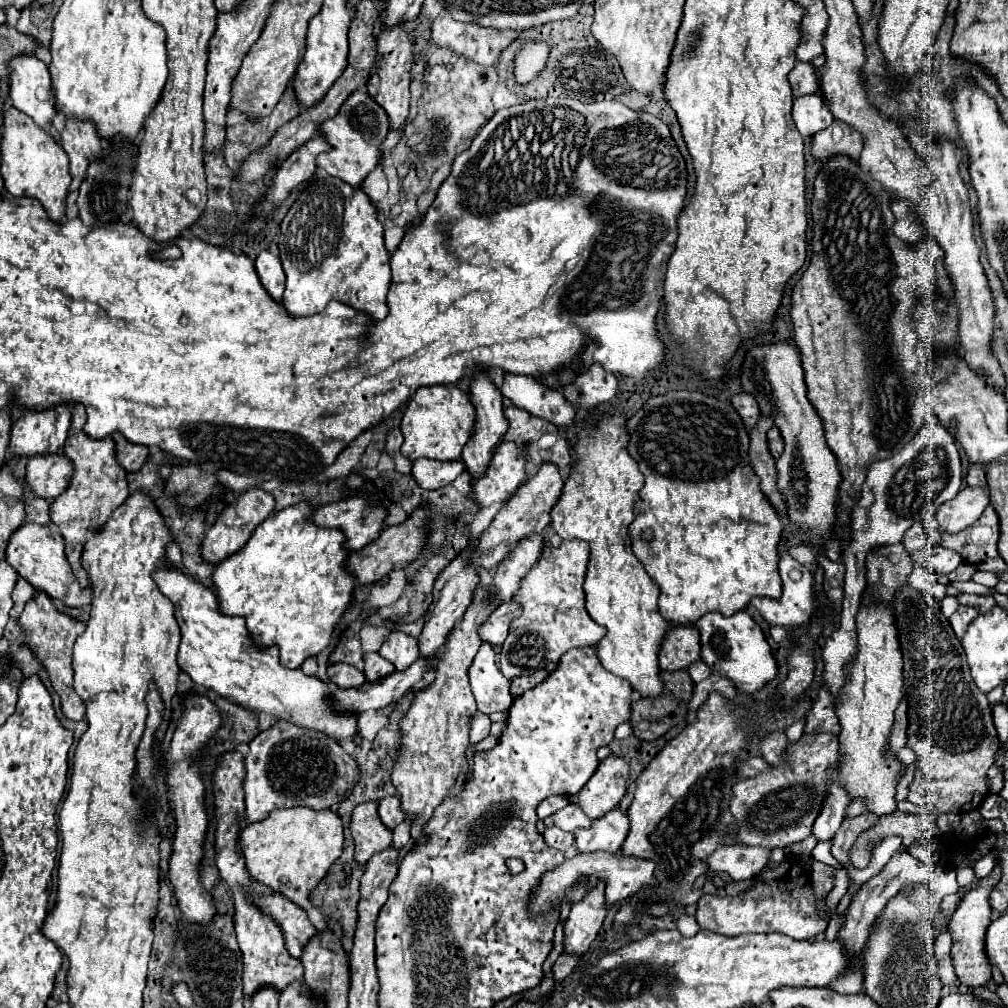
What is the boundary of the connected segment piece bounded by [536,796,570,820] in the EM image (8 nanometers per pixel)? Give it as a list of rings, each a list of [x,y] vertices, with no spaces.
[[[548,796],[544,802],[540,802],[540,806],[538,806],[538,818],[546,818],[546,816],[552,816],[554,812],[558,812],[560,808],[564,808],[566,804],[568,804],[570,800],[568,800],[568,796]]]

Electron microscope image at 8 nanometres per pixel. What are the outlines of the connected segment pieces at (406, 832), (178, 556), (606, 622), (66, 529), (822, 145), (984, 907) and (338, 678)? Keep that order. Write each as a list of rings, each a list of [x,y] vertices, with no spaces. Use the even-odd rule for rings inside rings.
[[[402,822],[396,830],[394,830],[394,844],[392,848],[400,852],[400,858],[404,856],[406,848],[408,848],[408,842],[410,842],[410,822]]]
[[[171,542],[168,546],[166,546],[166,557],[168,558],[168,561],[173,564],[173,566],[181,571],[184,571],[182,554],[177,542]]]
[[[600,416],[594,430],[582,430],[578,432],[578,444],[574,446],[576,458],[570,468],[570,476],[566,478],[562,496],[558,504],[552,508],[552,528],[564,538],[564,540],[586,540],[590,544],[590,562],[588,562],[588,574],[584,582],[586,592],[586,608],[592,620],[596,620],[600,626],[604,626],[608,632],[606,636],[596,644],[598,660],[602,668],[608,672],[624,678],[630,682],[630,686],[642,696],[642,698],[656,698],[664,690],[664,682],[660,678],[658,670],[658,652],[662,638],[666,636],[670,622],[664,620],[656,608],[658,602],[658,586],[650,580],[650,576],[644,570],[644,564],[636,558],[632,552],[632,542],[628,538],[628,526],[634,520],[634,506],[640,500],[640,486],[642,486],[642,472],[638,470],[638,464],[634,458],[626,452],[626,426],[622,416]]]
[[[74,404],[72,406],[72,426],[70,426],[70,436],[64,444],[64,454],[74,462],[74,476],[72,482],[68,486],[68,490],[64,494],[60,494],[52,506],[50,506],[50,518],[56,526],[60,526],[62,536],[66,540],[66,556],[72,564],[72,570],[76,574],[78,580],[88,582],[88,574],[86,570],[82,570],[82,550],[86,540],[92,536],[92,532],[96,530],[94,526],[102,526],[108,516],[124,504],[124,500],[130,496],[128,492],[128,480],[126,480],[126,470],[118,464],[116,458],[116,444],[114,440],[102,438],[90,438],[84,432],[84,424],[86,424],[86,412],[82,404]]]
[[[834,120],[828,128],[814,136],[812,156],[826,162],[830,156],[846,154],[850,158],[858,158],[864,150],[864,136],[858,134],[842,120]]]
[[[982,884],[982,888],[976,888],[974,892],[970,892],[970,896],[964,896],[948,924],[948,932],[952,936],[952,966],[958,980],[968,988],[978,988],[992,980],[992,966],[986,964],[986,954],[982,952],[982,940],[992,916],[992,908],[986,896],[990,896],[990,884]]]
[[[330,664],[328,666],[328,678],[332,684],[340,686],[340,688],[352,688],[352,686],[362,686],[366,682],[366,676],[362,670],[350,666],[350,664]]]

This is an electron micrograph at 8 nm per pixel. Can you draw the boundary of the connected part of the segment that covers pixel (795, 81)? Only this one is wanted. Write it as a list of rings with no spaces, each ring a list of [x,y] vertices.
[[[798,62],[794,66],[794,70],[788,74],[788,80],[792,84],[794,96],[818,92],[818,88],[820,88],[818,76],[816,76],[816,68],[810,62]]]

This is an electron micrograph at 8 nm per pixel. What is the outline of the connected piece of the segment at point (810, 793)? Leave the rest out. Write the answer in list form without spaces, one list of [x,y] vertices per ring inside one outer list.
[[[804,734],[796,744],[790,744],[790,752],[794,752],[794,768],[772,766],[770,772],[760,772],[756,778],[740,780],[734,786],[730,812],[736,816],[740,828],[734,842],[766,844],[768,848],[776,848],[804,840],[812,832],[812,824],[826,796],[824,772],[838,758],[838,736]]]

